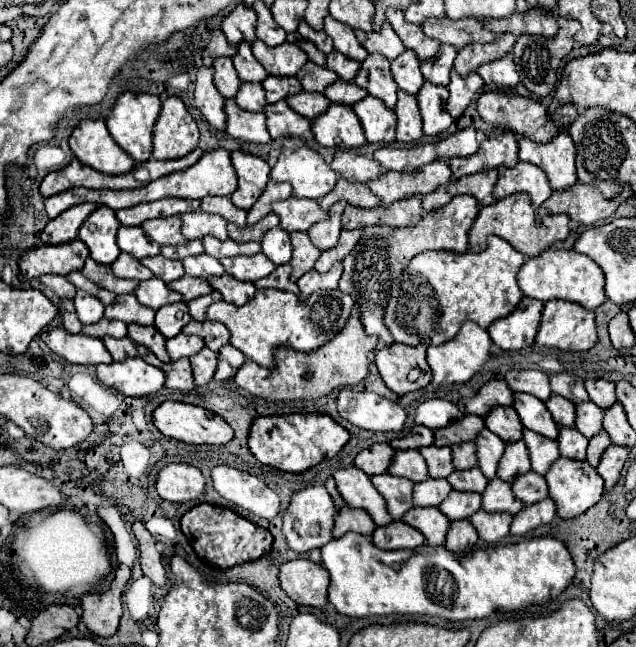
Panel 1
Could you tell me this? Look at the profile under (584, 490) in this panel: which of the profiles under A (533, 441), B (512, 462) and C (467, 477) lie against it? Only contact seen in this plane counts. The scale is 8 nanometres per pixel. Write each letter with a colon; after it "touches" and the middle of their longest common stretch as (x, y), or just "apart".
A: touches (551, 464)
B: apart
C: apart

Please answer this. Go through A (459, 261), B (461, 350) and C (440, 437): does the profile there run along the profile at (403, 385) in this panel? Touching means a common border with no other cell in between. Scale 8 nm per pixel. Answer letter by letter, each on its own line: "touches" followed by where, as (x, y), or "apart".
A: touches (410, 344)
B: touches (428, 365)
C: apart

